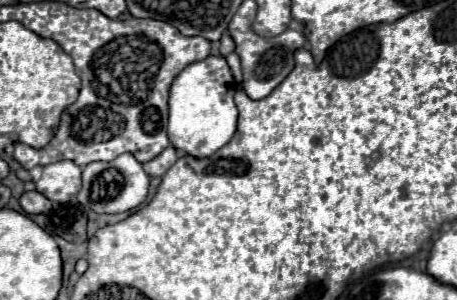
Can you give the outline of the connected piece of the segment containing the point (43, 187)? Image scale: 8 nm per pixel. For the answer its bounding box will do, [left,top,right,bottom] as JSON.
[36,161,82,203]

